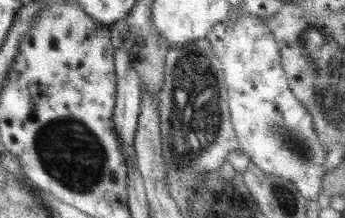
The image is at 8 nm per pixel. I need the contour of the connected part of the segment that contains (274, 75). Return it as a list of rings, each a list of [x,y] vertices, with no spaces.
[[[258,16],[237,17],[236,21],[228,20],[214,25],[205,39],[210,40],[218,60],[222,62],[224,80],[228,88],[230,119],[240,150],[243,150],[250,157],[251,163],[257,165],[261,171],[290,181],[304,200],[319,202],[323,193],[323,180],[327,174],[324,164],[327,151],[322,147],[322,138],[314,130],[314,120],[306,112],[306,107],[288,89],[288,79],[280,65],[282,61],[276,39],[264,23]]]

